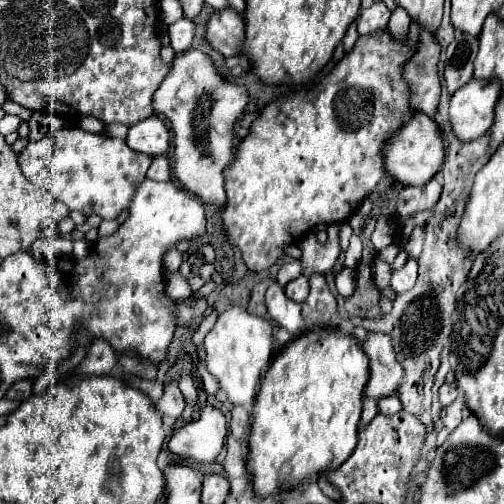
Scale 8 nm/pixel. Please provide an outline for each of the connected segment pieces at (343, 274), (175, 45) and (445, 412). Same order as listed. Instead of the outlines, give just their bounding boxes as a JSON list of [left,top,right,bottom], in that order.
[[336,267,354,297],[168,17,194,53],[440,395,466,431]]

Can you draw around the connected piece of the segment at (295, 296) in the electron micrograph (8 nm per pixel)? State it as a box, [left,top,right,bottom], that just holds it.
[286,275,310,303]

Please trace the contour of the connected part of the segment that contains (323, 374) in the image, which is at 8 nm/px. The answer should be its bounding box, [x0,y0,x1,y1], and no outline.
[248,329,368,497]

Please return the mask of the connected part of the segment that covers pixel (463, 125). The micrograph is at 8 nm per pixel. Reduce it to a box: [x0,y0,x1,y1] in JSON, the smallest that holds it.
[450,79,500,141]

